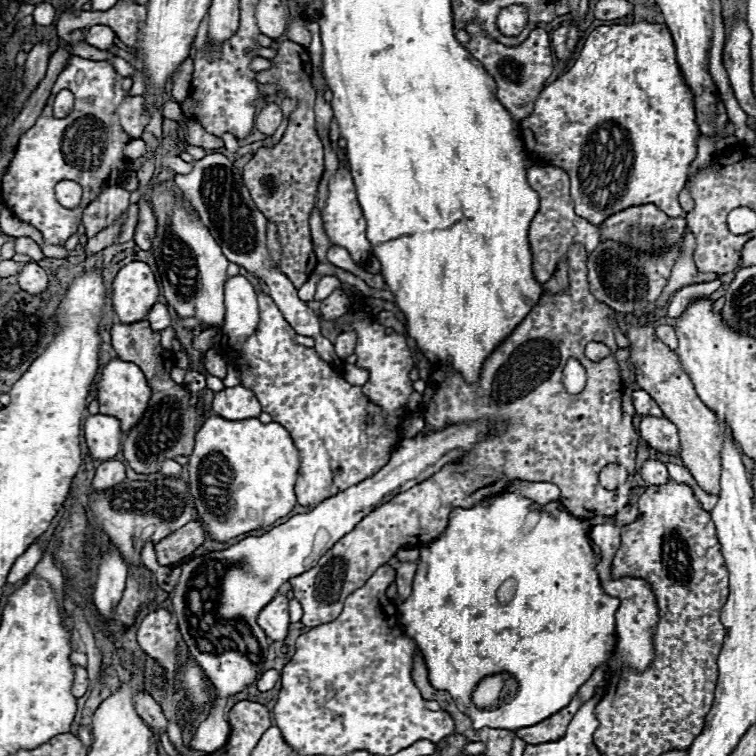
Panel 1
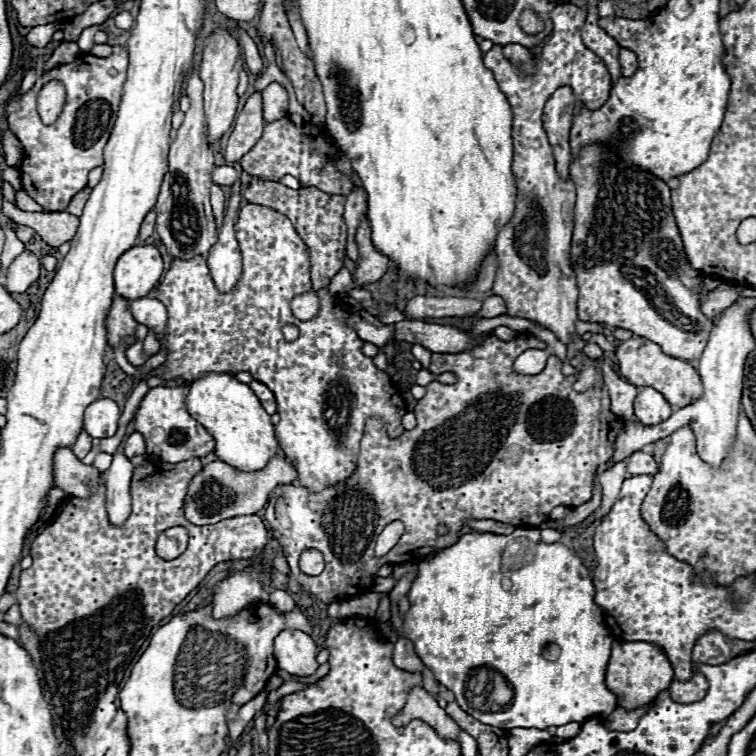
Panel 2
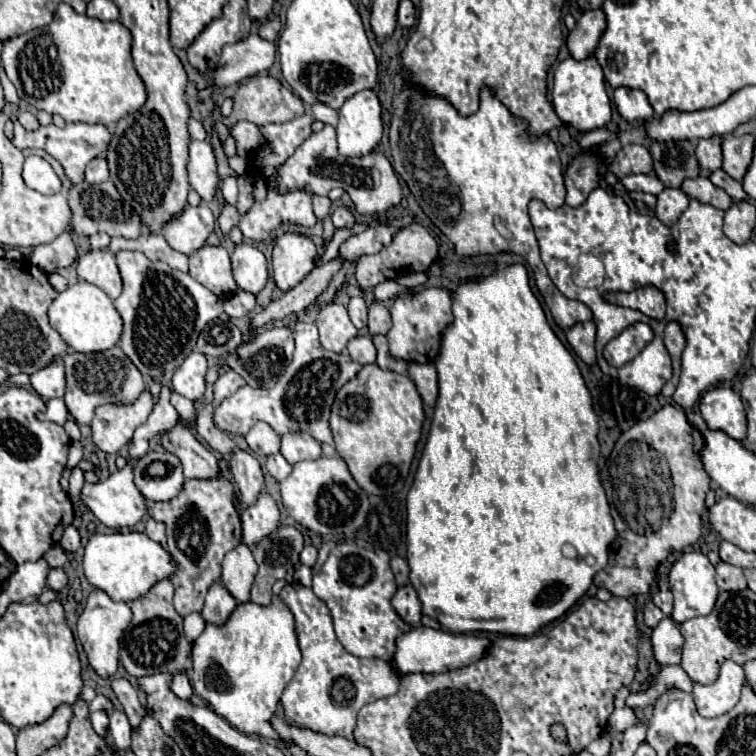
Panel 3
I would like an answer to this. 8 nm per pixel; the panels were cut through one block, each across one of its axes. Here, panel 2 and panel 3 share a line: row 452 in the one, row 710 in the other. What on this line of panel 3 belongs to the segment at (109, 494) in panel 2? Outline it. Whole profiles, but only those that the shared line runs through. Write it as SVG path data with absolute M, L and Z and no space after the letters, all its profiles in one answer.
M116 708L110 716L110 726L108 726L110 740L116 744L116 748L126 750L130 748L130 734L132 734L132 726L128 722L126 712L122 708Z

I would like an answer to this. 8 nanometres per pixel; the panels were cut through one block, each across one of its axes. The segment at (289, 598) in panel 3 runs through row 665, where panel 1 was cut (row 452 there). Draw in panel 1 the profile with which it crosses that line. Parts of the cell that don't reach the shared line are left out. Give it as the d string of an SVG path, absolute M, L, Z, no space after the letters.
M258 294L258 304L260 304L260 324L256 334L244 342L242 350L234 352L234 356L228 358L236 364L242 386L256 394L262 412L268 412L272 416L272 422L284 426L290 432L296 448L300 450L302 464L296 482L298 504L300 506L320 504L328 500L332 494L338 494L340 490L346 490L348 486L354 486L356 482L362 482L364 478L376 474L376 470L380 470L388 462L390 452L398 442L398 434L394 430L384 428L382 410L362 394L360 386L348 384L336 368L318 358L314 348L292 342L296 332L282 318L280 310L276 308L268 294Z

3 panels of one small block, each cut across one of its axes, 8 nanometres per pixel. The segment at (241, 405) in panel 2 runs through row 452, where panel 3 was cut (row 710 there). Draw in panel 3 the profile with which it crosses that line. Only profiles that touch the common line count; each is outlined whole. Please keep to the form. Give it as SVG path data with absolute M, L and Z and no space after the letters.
M274 594L270 604L254 604L254 602L240 602L236 610L228 616L224 624L206 624L204 632L192 644L192 688L194 692L204 698L216 714L224 716L234 728L246 734L260 734L264 738L278 740L276 732L270 726L270 718L276 712L280 696L284 688L290 684L298 664L300 664L300 648L298 648L298 634L294 626L294 616L286 602Z

